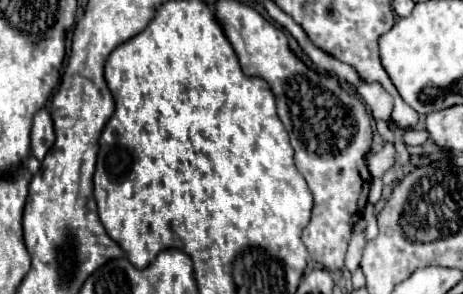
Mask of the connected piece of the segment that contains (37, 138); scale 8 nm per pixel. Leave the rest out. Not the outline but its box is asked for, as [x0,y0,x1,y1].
[32,109,54,161]

